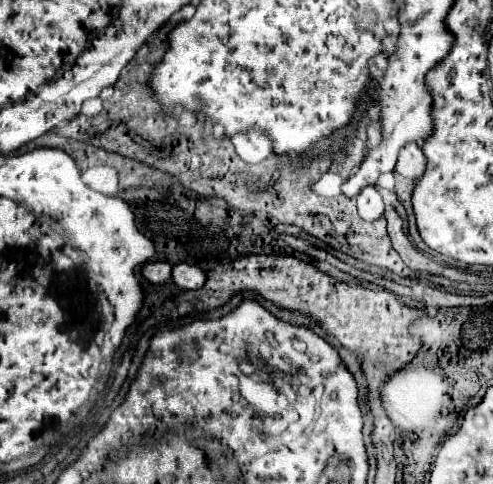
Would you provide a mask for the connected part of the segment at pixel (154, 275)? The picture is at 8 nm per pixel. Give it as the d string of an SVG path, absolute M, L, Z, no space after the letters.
M151 261L145 263L141 269L141 275L149 281L149 283L163 283L171 277L171 263L165 261Z

